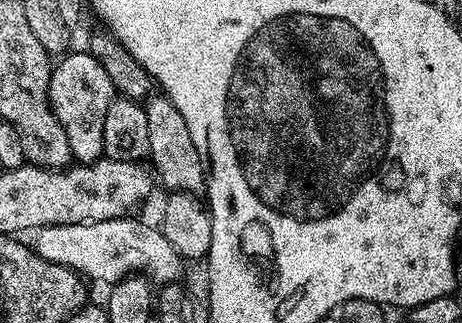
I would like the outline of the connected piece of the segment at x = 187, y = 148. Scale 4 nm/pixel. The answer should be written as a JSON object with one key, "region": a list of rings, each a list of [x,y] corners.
{"region":[[[153,94],[148,97],[144,109],[146,110],[146,127],[150,133],[148,155],[159,183],[161,180],[166,186],[165,189],[173,192],[203,193],[206,188],[206,160],[202,155],[202,148],[197,137],[190,134],[190,126],[186,126],[178,106],[174,106],[174,102],[170,102],[168,96]]]}

